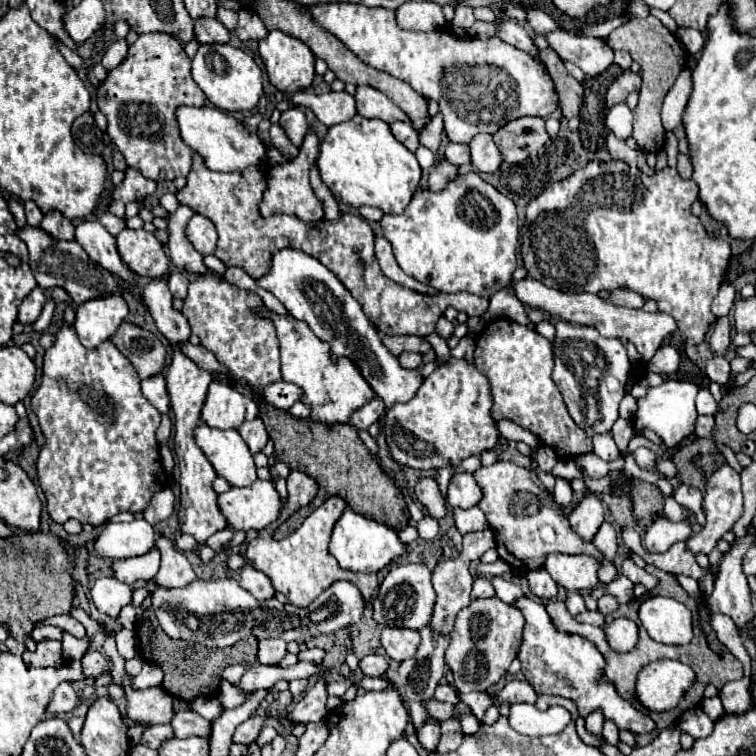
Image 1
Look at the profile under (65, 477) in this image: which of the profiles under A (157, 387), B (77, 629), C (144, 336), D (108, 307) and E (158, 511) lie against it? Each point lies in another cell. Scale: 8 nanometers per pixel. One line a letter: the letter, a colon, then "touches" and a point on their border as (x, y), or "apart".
A: touches (147, 399)
B: apart
C: touches (126, 358)
D: touches (84, 345)
E: touches (153, 496)

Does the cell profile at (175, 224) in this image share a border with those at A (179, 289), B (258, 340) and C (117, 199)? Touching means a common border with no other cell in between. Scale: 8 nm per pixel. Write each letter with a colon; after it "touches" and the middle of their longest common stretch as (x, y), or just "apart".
A: touches (185, 272)
B: touches (201, 274)
C: apart

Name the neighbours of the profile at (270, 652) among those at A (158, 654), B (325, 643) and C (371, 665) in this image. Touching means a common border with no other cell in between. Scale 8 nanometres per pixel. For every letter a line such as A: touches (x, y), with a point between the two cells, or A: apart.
A: touches (257, 650)
B: apart
C: apart

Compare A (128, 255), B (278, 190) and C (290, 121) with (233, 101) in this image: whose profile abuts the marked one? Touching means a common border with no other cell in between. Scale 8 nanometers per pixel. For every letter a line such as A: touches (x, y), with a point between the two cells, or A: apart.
A: apart
B: apart
C: apart

